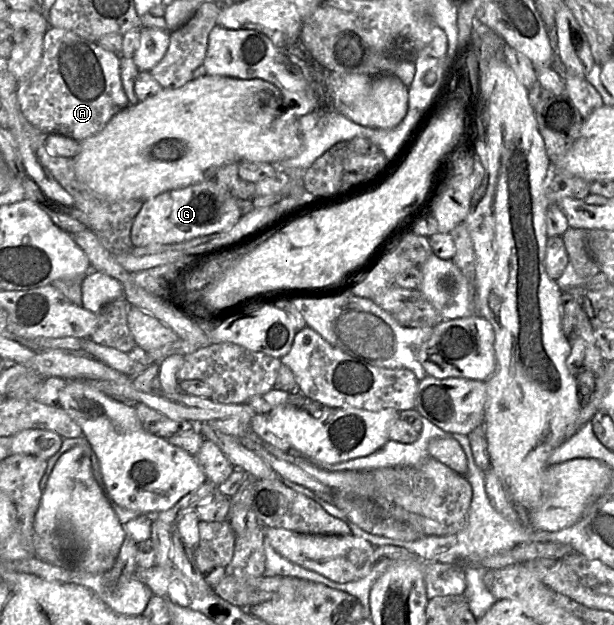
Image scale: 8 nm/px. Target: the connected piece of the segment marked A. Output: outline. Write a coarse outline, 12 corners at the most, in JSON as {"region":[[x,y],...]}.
{"region":[[50,27],[24,117],[82,142],[130,105],[121,56]]}

